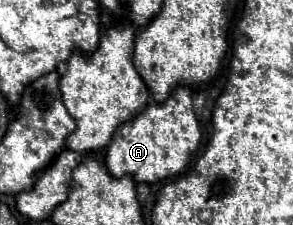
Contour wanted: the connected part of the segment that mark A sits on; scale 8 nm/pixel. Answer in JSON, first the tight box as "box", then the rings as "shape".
{"box":[106,85,200,183],"shape":[[[178,85],[170,91],[166,101],[150,103],[146,109],[116,129],[106,149],[106,165],[114,177],[132,173],[138,183],[154,183],[158,179],[184,171],[190,163],[190,157],[196,153],[198,143],[200,125],[194,115],[192,89]]]}

